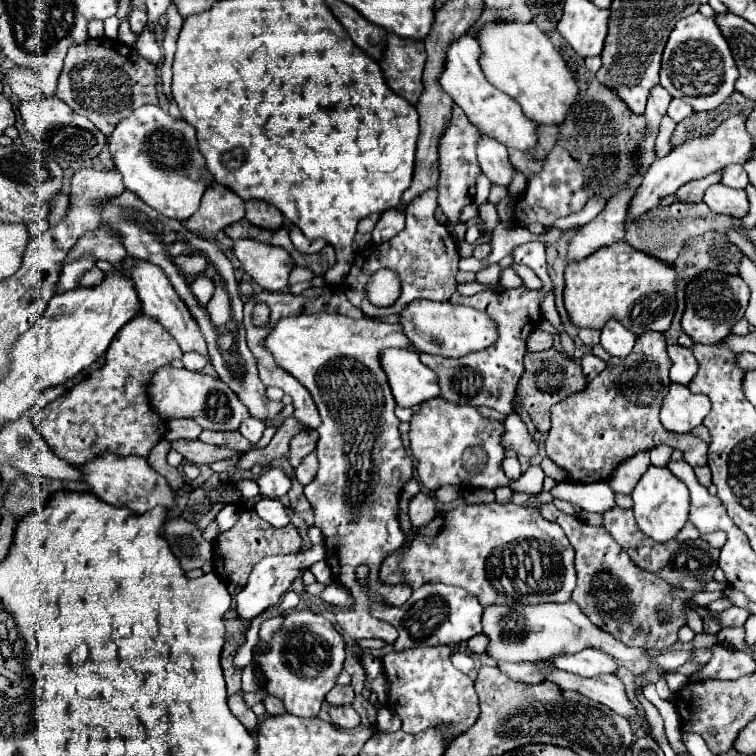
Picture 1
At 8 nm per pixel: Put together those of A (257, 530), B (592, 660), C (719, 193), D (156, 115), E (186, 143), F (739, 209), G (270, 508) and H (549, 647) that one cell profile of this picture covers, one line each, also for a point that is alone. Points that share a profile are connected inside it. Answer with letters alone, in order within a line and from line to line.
A
B
C F
D E
G
H

